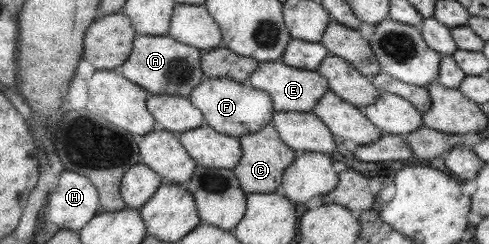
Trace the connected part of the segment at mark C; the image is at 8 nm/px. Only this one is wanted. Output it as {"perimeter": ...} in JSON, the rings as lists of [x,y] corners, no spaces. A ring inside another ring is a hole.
{"perimeter":[[[271,123],[257,130],[257,132],[239,136],[238,139],[242,149],[242,156],[235,168],[232,168],[232,171],[237,177],[241,190],[246,195],[251,194],[251,192],[267,193],[279,191],[283,171],[288,164],[291,164],[297,153],[286,144],[283,144],[277,131],[272,128]]]}

